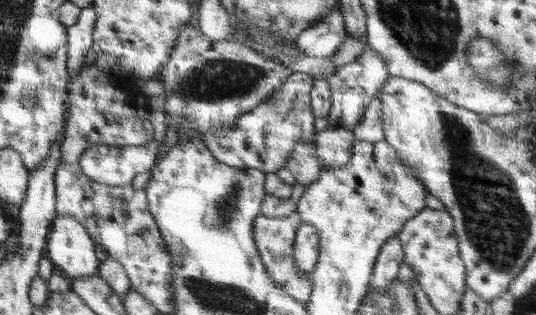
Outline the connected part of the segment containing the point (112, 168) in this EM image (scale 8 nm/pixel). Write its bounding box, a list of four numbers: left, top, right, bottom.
[81,138,157,186]

